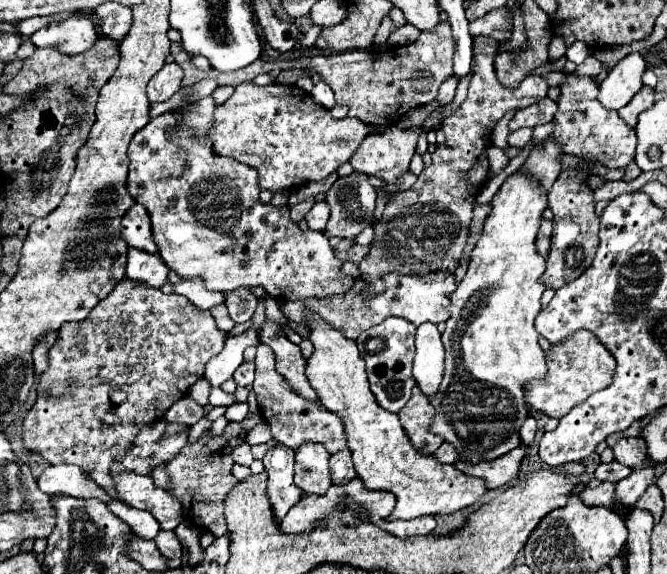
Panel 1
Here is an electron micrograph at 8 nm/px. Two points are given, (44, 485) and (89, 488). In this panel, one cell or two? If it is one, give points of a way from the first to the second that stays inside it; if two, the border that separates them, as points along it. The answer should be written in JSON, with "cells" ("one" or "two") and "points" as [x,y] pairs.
{"cells":"one","points":[[66,483]]}

